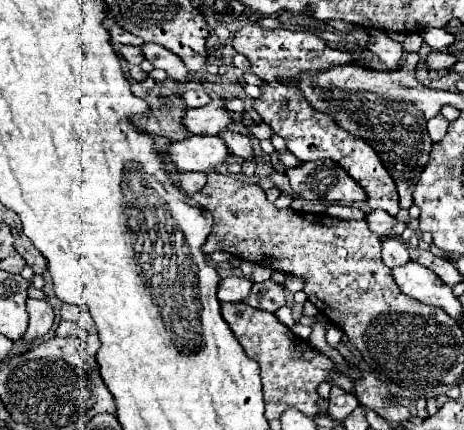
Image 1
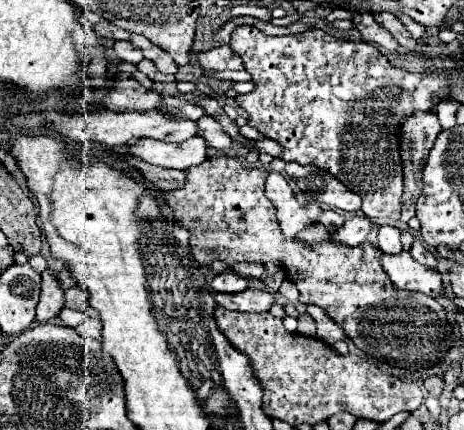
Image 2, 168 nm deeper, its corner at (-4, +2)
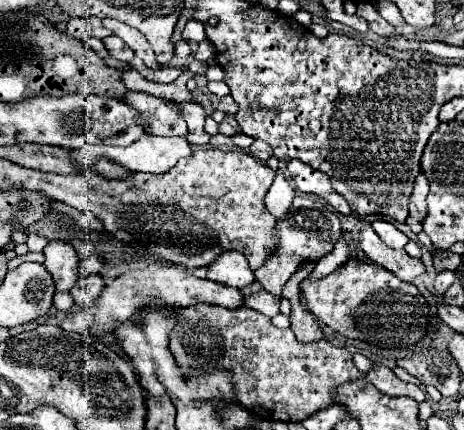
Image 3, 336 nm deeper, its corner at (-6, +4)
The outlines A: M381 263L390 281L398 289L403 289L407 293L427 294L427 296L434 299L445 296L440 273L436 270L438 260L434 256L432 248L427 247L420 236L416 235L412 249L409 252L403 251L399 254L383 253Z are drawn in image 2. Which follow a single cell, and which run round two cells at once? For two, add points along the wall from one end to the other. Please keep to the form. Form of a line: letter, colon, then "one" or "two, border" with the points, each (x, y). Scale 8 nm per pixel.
A: two, border (408, 253), (419, 263), (435, 270)

